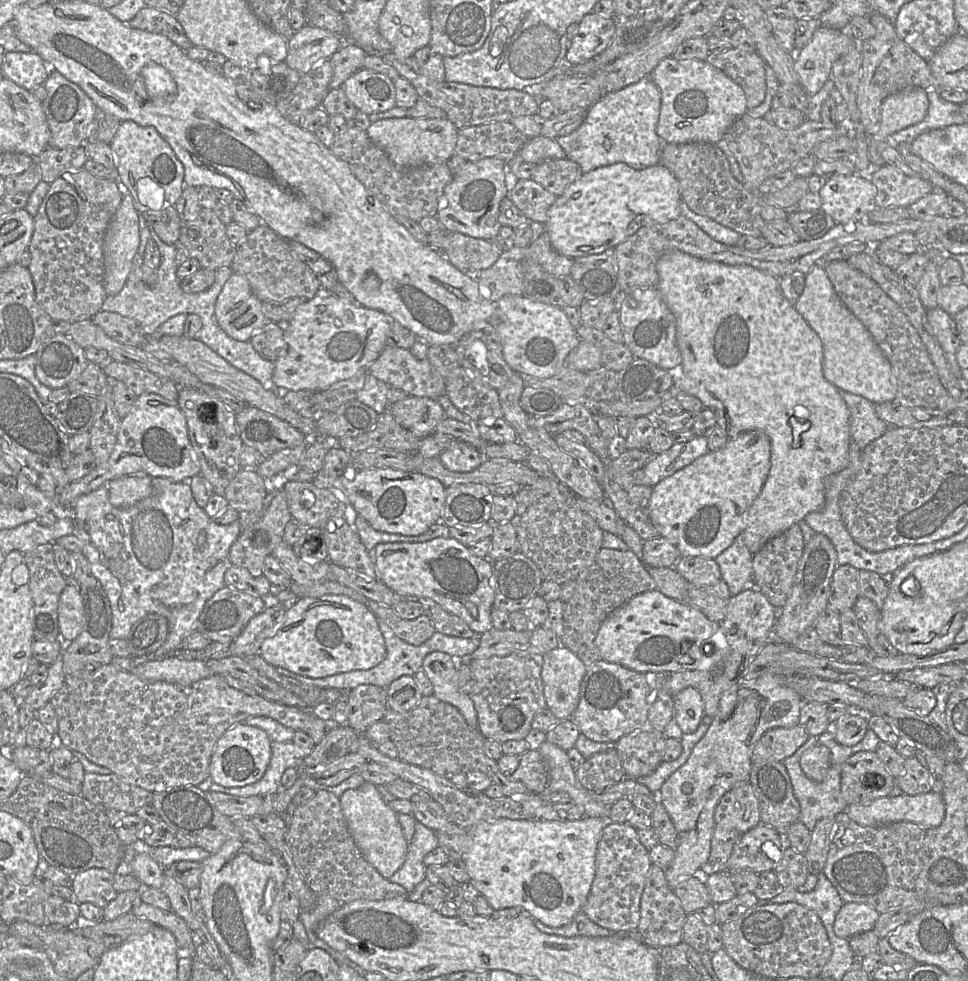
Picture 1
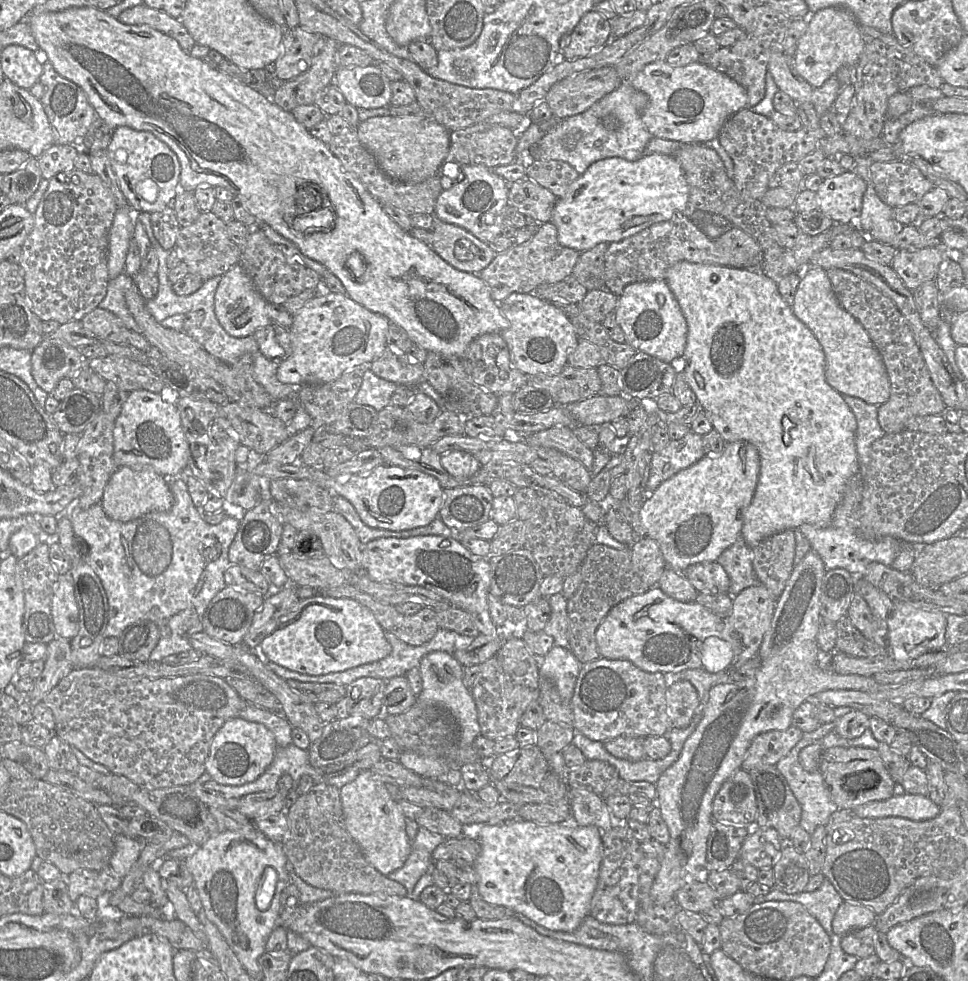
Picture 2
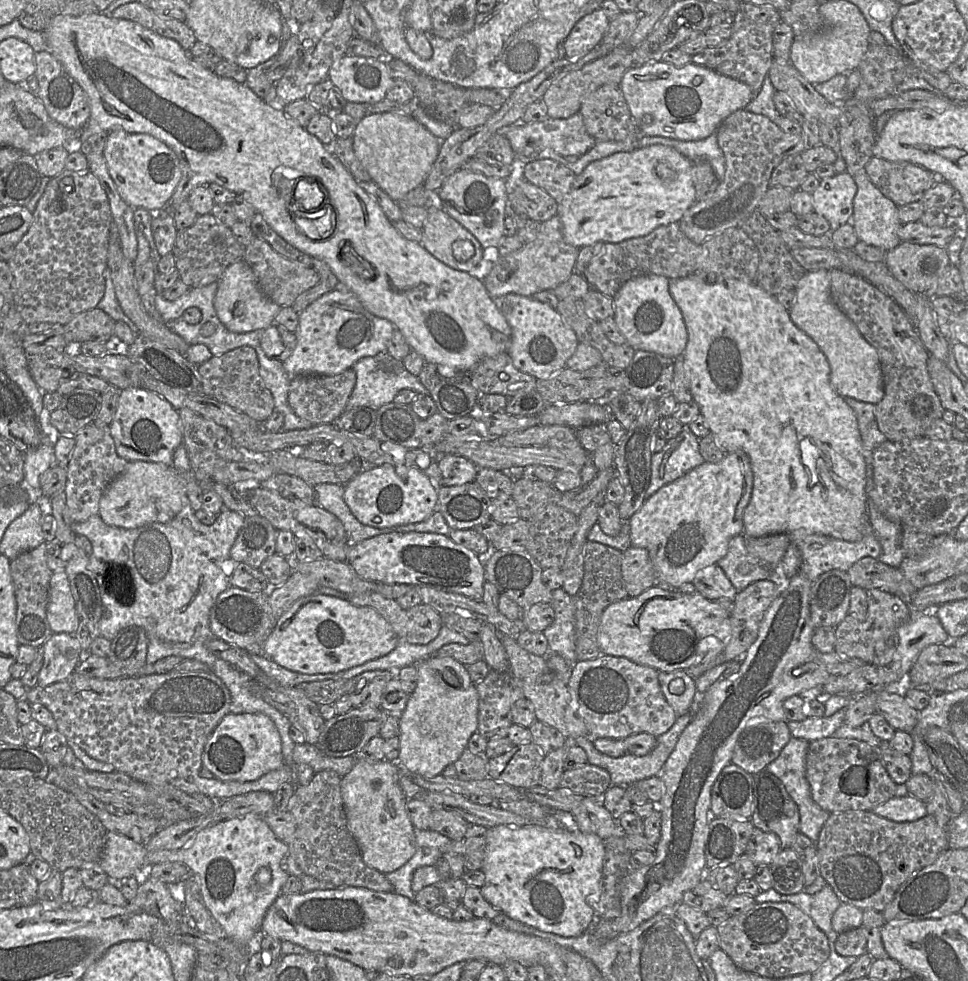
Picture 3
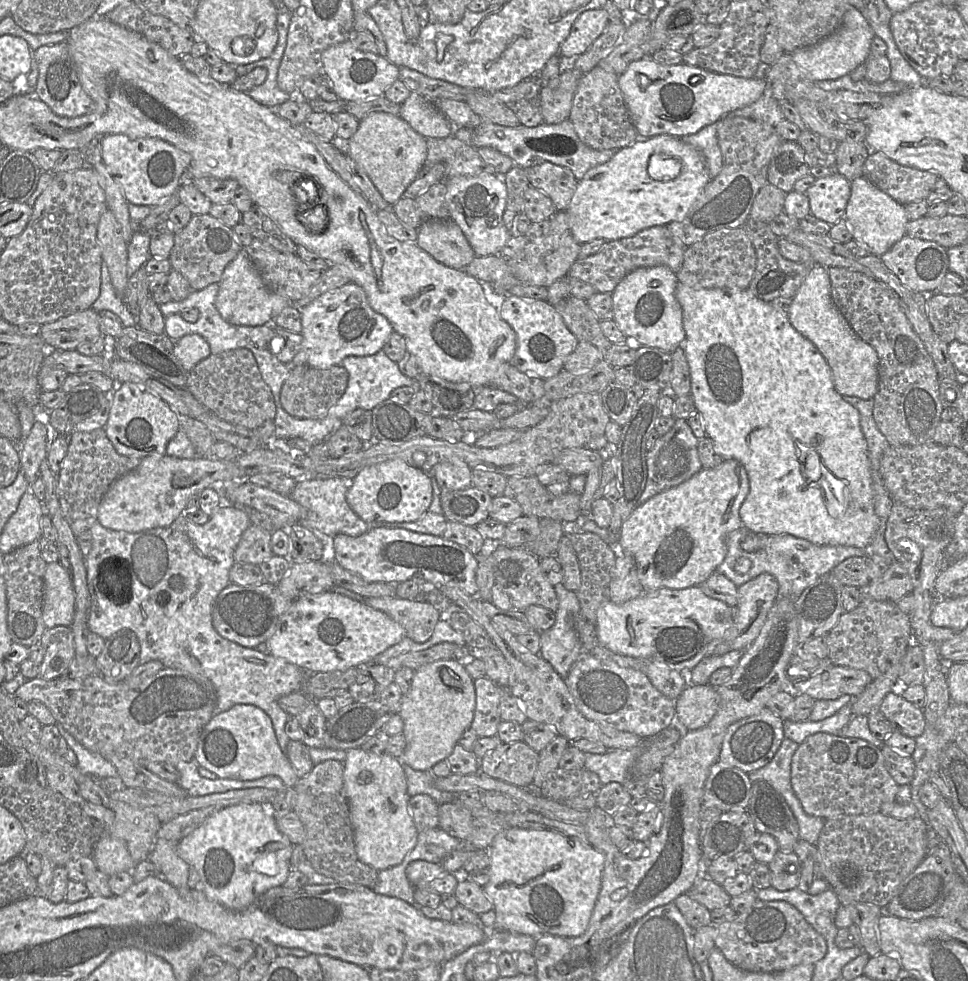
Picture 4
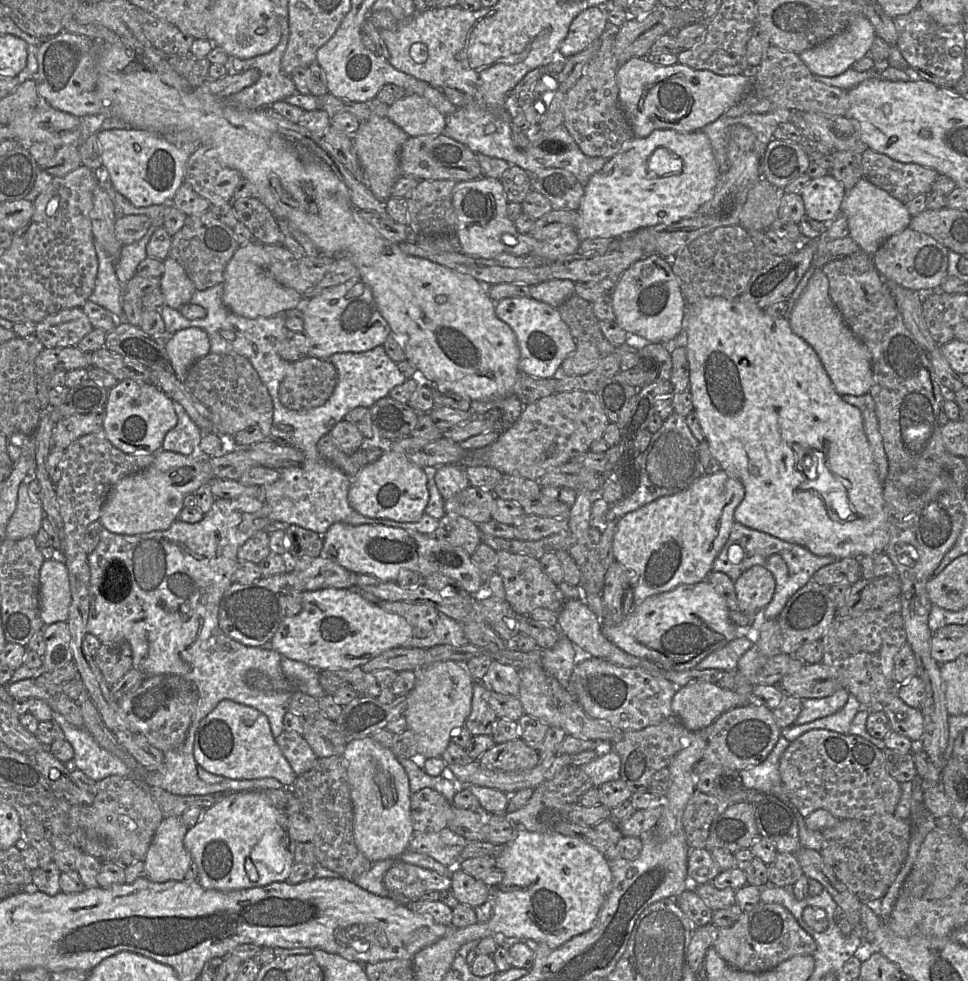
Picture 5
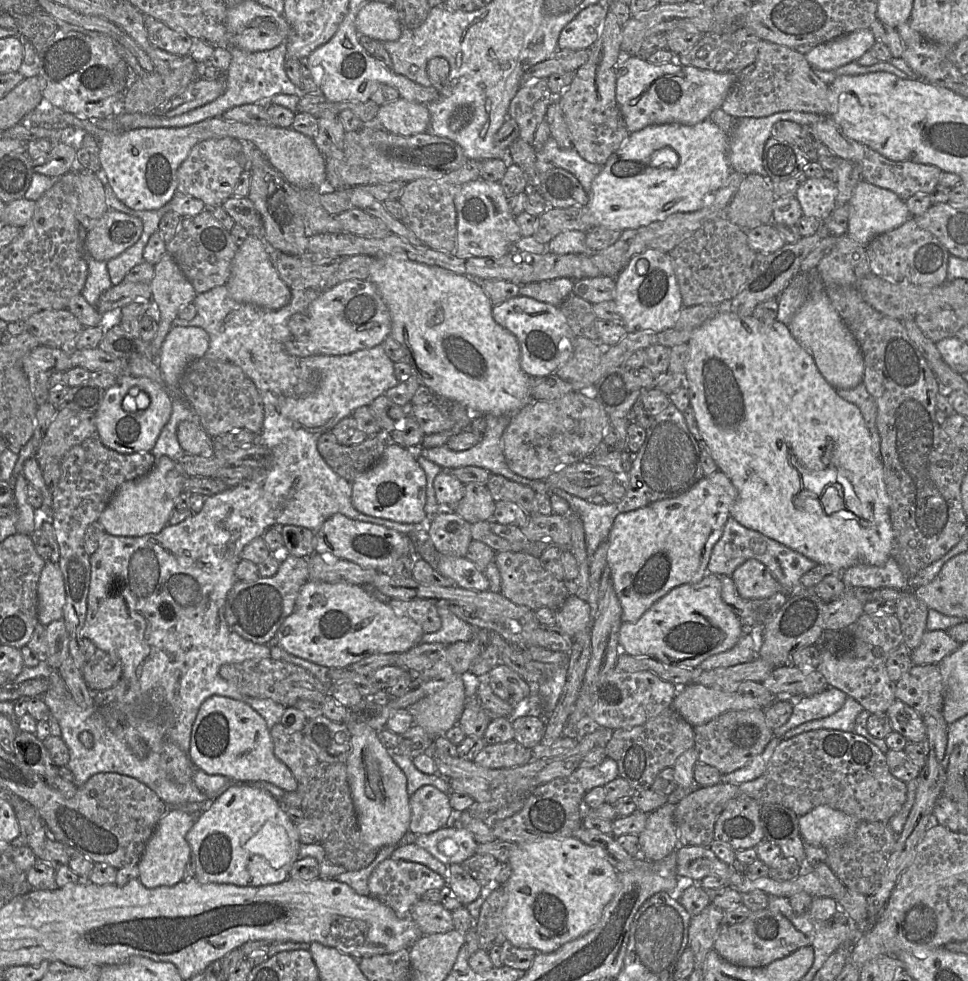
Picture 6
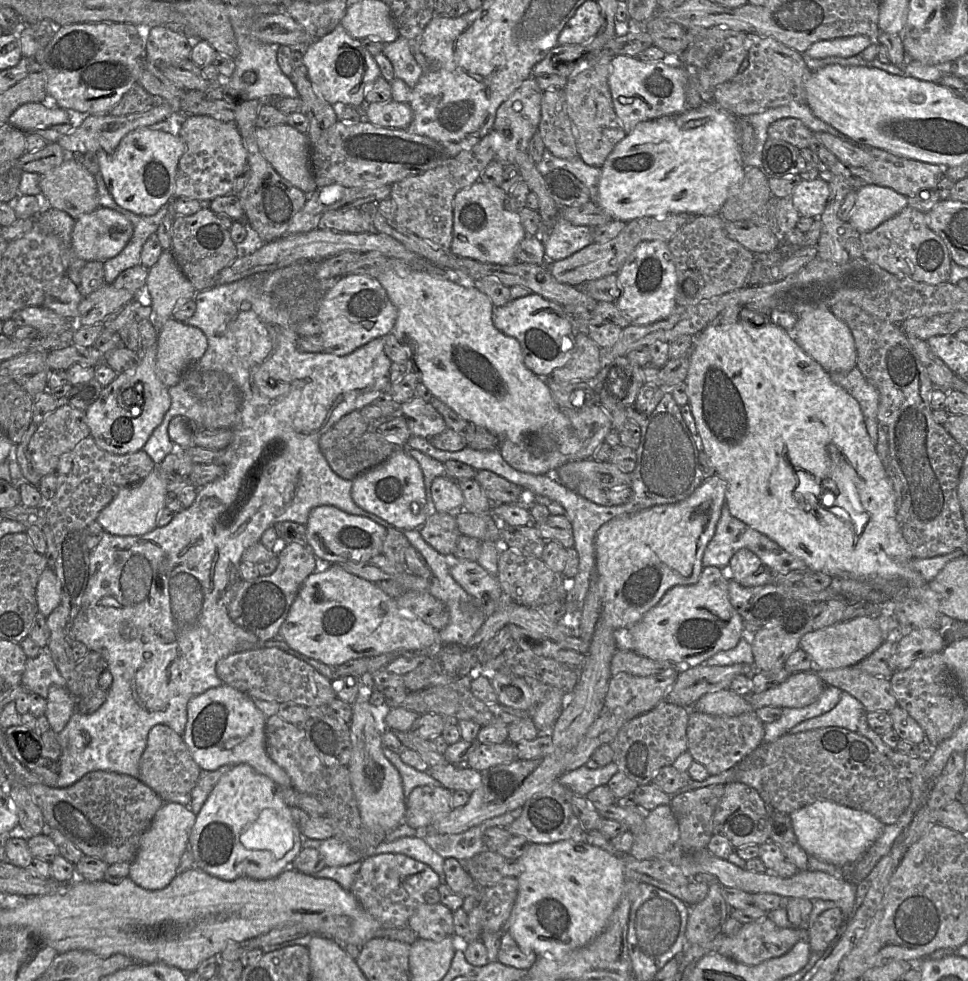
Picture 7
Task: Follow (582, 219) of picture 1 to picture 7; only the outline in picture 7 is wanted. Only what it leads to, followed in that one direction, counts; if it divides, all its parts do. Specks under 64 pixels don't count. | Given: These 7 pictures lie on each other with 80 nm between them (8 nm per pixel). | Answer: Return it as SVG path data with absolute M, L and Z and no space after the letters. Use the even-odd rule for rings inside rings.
M707 102L703 103L698 108L689 109L682 114L638 123L632 132L614 147L601 167L598 205L606 210L614 220L621 220L624 222L642 217L664 217L670 214L691 214L694 216L719 215L725 202L733 195L735 190L741 186L745 174L746 168L743 163L743 153L739 146L736 116L715 105L713 102Z

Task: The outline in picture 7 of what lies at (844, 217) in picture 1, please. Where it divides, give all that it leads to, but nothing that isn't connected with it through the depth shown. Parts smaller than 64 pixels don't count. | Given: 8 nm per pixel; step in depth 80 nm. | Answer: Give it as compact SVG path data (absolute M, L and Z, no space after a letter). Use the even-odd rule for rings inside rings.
M816 178L811 181L802 180L793 190L790 199L801 216L817 218L823 213L829 194L829 183Z

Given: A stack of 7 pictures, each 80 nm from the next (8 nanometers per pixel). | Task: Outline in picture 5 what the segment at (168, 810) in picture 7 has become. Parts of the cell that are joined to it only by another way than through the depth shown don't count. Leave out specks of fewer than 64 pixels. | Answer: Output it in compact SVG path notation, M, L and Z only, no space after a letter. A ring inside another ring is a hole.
M179 816L166 817L161 821L144 859L146 877L150 881L184 880L192 861L184 846L187 830Z

